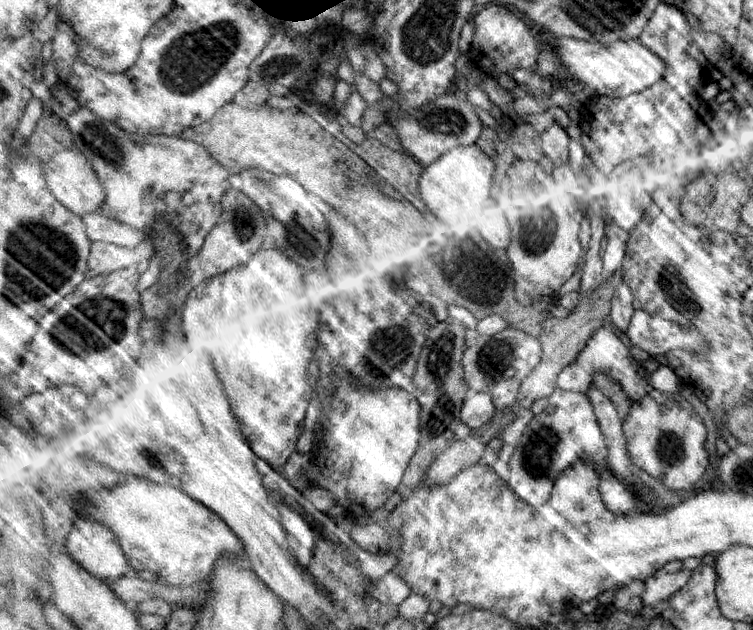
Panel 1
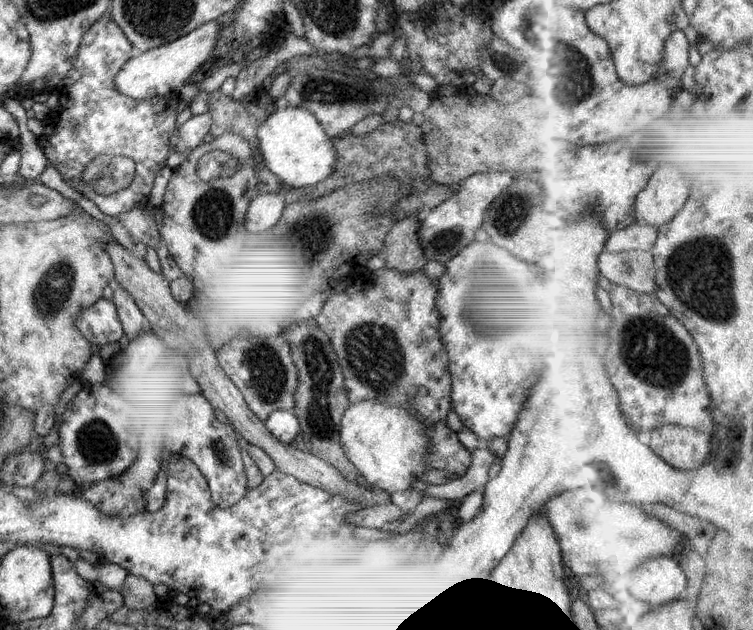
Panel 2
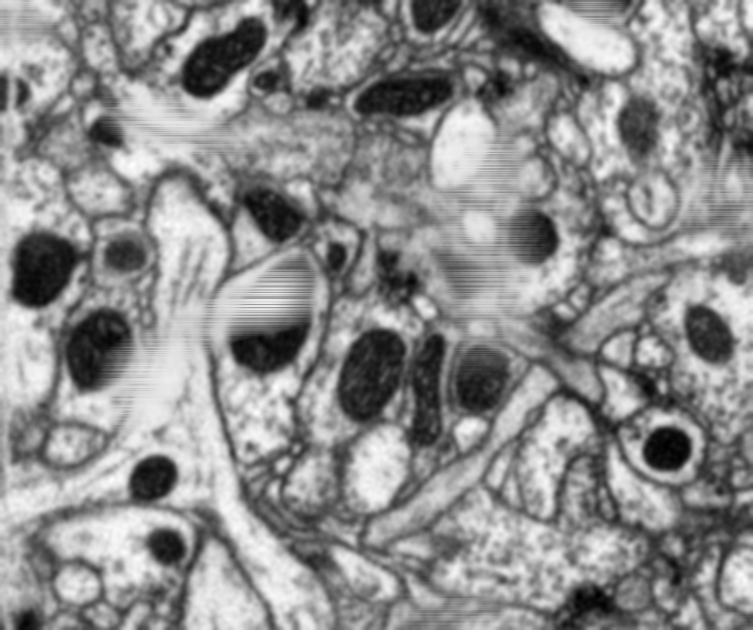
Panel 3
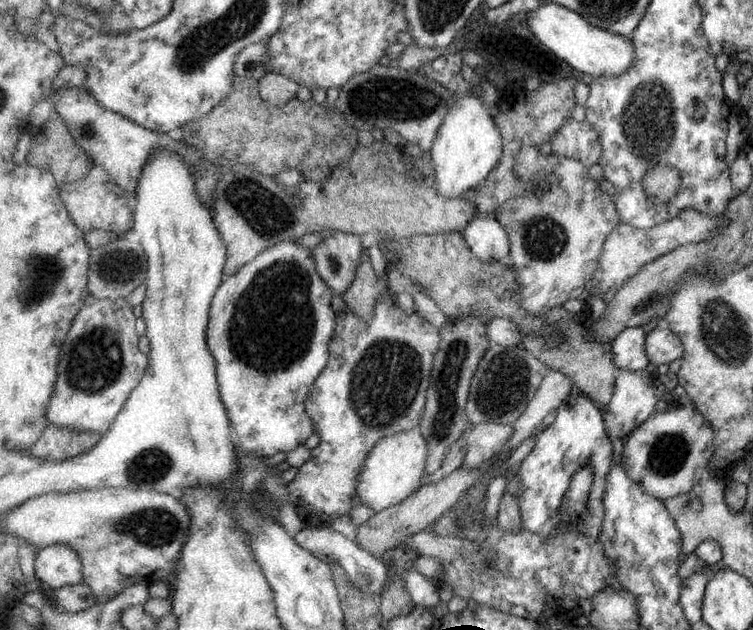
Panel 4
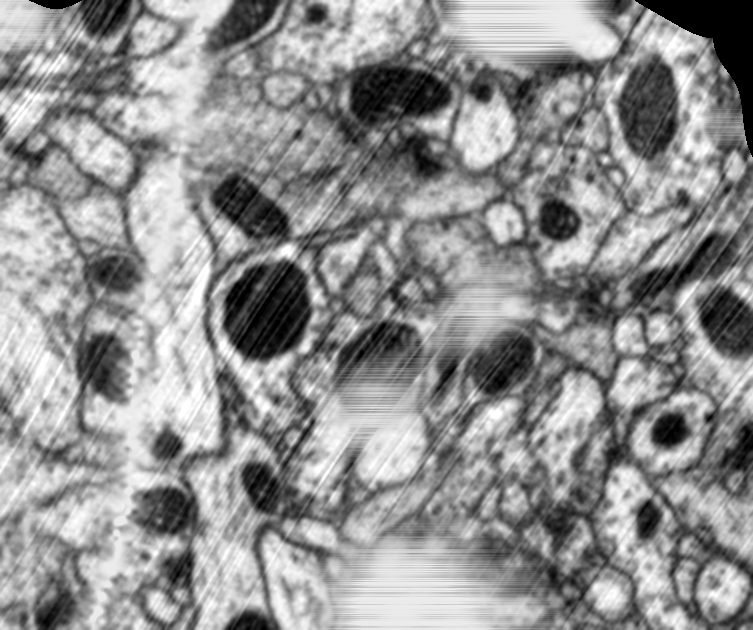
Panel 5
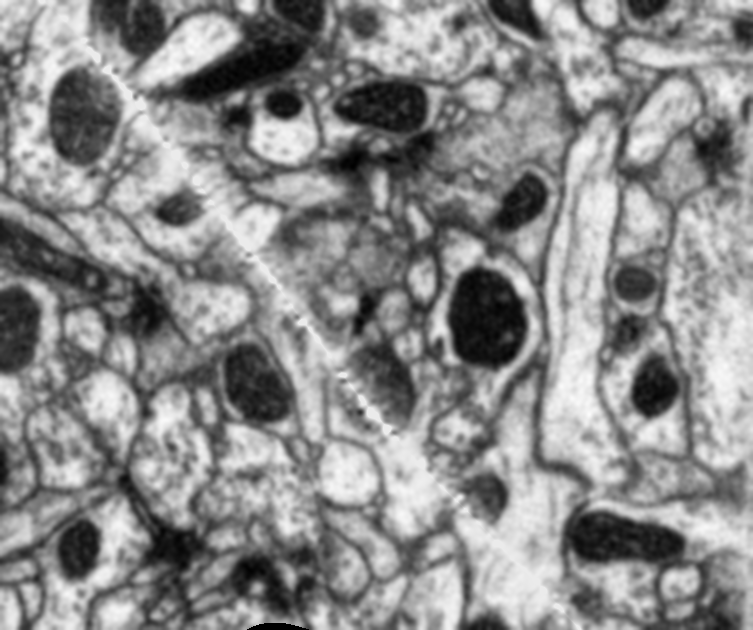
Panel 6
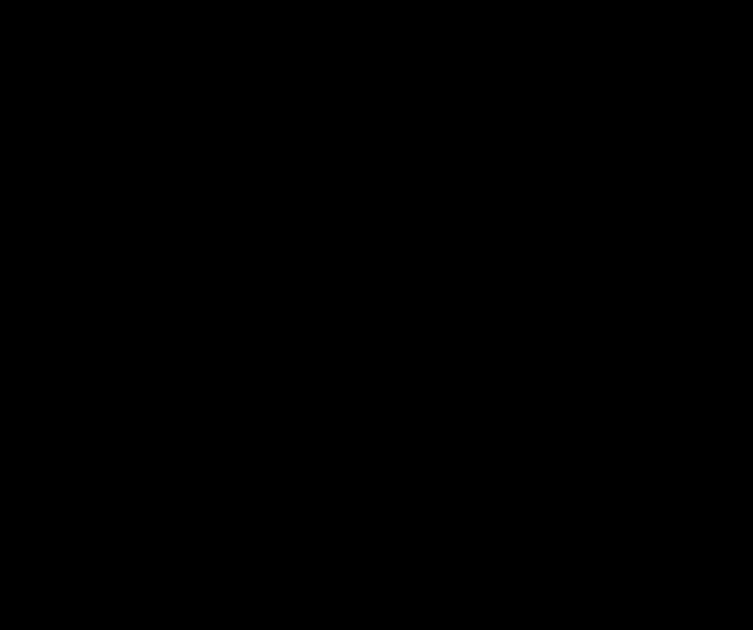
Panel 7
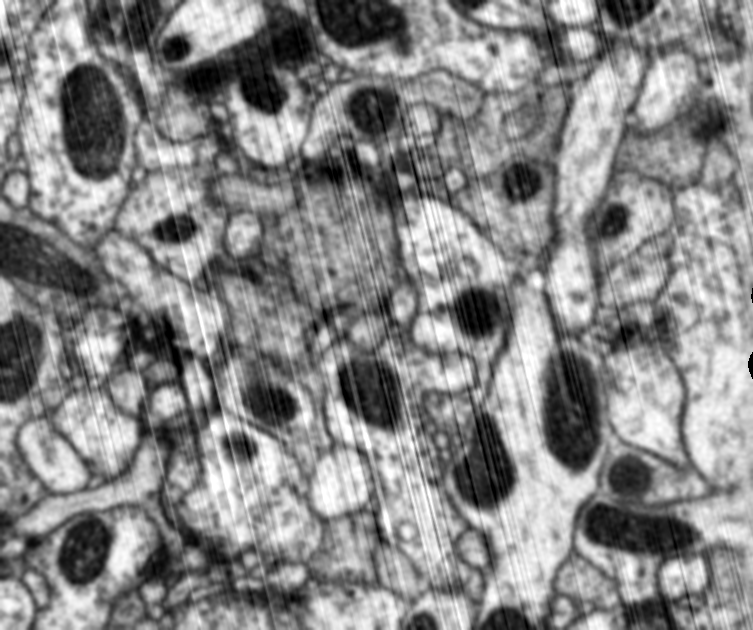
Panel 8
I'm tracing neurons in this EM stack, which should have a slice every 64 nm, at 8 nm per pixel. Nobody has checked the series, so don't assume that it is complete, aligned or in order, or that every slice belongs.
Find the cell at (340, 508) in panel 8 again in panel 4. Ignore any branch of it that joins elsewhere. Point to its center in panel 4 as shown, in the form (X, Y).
(398, 466)

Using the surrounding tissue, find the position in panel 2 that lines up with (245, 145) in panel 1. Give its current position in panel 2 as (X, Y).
(520, 140)

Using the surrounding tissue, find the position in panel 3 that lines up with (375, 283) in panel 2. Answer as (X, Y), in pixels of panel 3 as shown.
(376, 293)

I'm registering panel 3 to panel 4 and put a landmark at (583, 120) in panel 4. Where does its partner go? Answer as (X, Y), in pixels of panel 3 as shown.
(579, 117)

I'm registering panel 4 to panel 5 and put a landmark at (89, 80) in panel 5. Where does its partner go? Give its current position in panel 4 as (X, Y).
(87, 45)

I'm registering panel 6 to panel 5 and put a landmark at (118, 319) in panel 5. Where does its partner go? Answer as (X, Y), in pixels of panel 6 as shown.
(640, 329)

